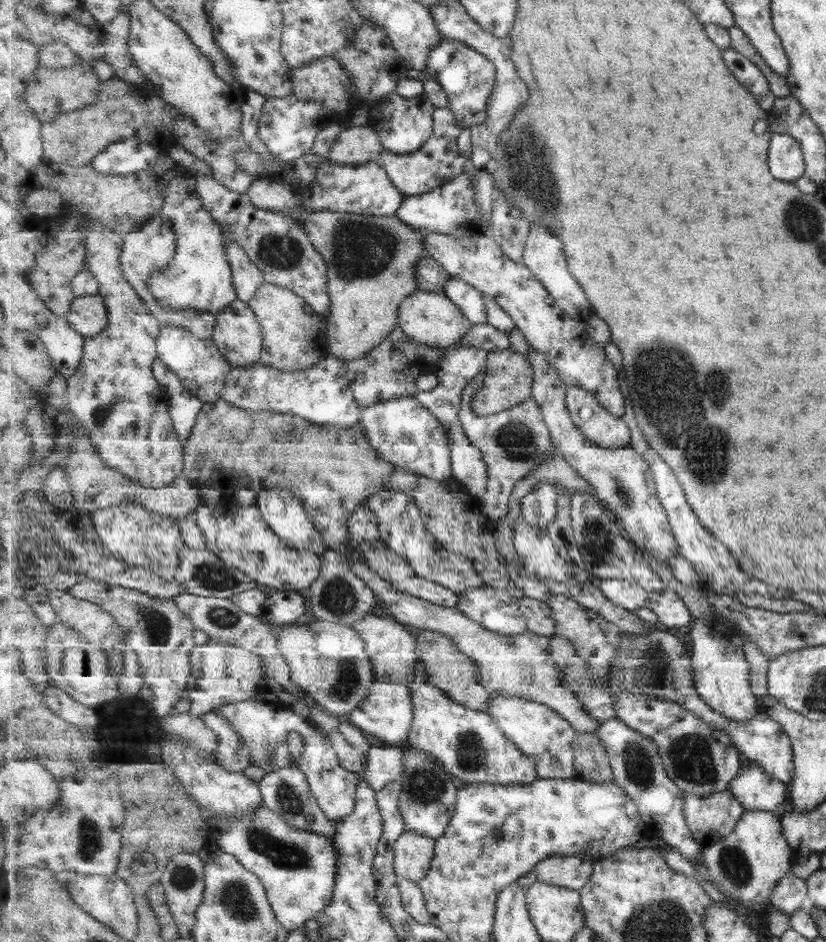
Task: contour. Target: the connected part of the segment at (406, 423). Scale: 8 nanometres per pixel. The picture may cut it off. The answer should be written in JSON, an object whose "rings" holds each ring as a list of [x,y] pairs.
{"rings":[[[402,396],[373,406],[362,407],[361,423],[378,454],[407,472],[439,481],[450,481],[451,450],[445,426],[414,396]]]}

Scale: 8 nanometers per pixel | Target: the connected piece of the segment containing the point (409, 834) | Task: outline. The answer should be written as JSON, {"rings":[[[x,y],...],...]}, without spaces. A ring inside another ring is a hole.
{"rings":[[[407,830],[398,838],[394,851],[394,869],[399,878],[420,883],[432,869],[436,839]]]}

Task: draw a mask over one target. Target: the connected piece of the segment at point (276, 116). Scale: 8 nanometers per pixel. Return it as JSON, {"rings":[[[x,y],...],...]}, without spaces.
{"rings":[[[294,94],[291,97],[267,97],[258,122],[258,137],[279,161],[297,161],[309,154],[317,133],[332,124],[329,117],[332,112],[325,112],[324,106],[315,100],[301,100]]]}

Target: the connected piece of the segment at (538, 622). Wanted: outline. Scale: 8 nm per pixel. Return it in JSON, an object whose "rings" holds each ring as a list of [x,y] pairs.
{"rings":[[[524,596],[520,600],[520,611],[528,620],[529,629],[536,634],[553,638],[556,635],[553,611],[546,601]]]}

